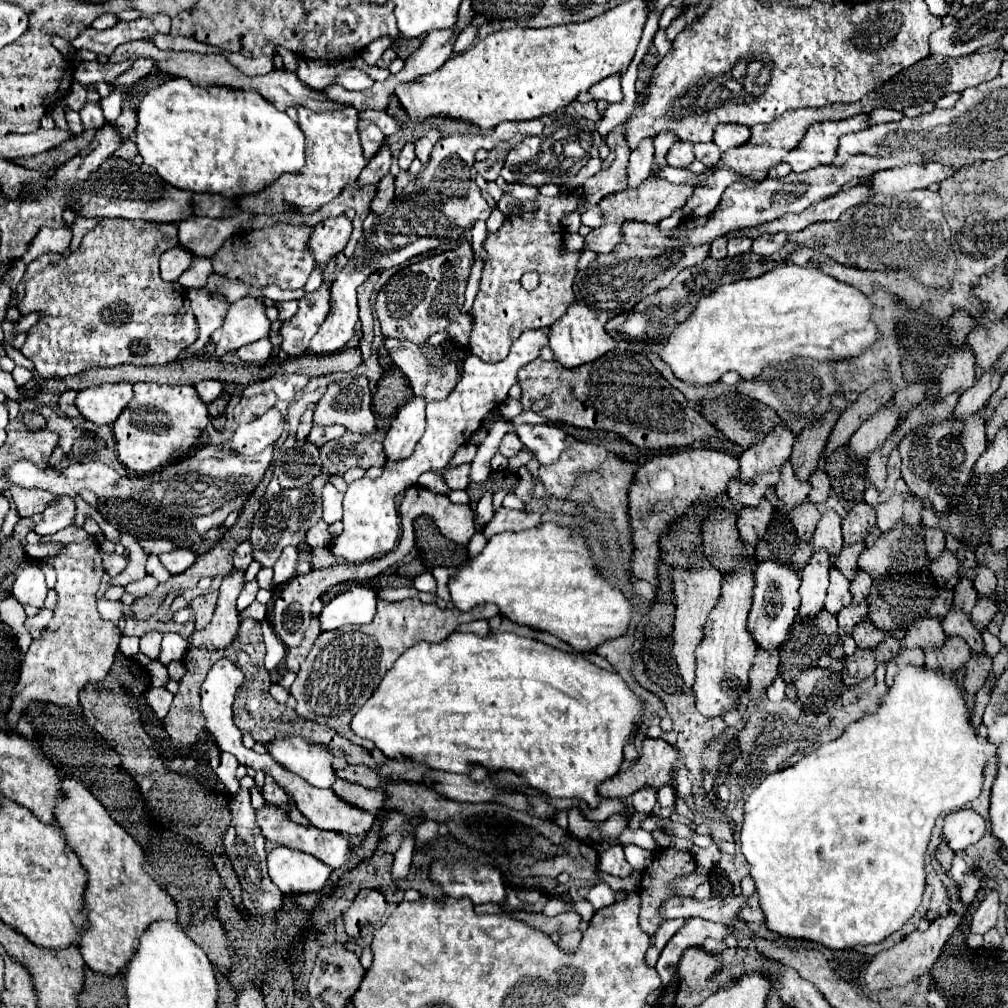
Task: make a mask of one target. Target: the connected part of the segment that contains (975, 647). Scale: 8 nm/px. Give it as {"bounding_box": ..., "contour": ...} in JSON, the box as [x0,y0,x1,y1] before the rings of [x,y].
{"bounding_box":[941,608,983,656],"contour":[[[951,608],[951,612],[943,618],[941,626],[943,626],[943,632],[945,632],[947,638],[951,638],[951,636],[963,638],[967,642],[969,650],[973,652],[973,656],[977,656],[977,654],[983,652],[981,634],[973,628],[969,616],[965,616],[963,612],[957,612],[957,608]]]}

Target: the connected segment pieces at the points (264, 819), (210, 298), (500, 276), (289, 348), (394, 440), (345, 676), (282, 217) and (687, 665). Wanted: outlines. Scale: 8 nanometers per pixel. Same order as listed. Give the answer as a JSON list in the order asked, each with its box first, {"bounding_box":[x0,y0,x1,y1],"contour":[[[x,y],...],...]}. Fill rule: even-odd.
[{"bounding_box":[257,804,351,870],"contour":[[[265,804],[261,810],[257,810],[257,824],[259,824],[263,836],[269,842],[273,842],[273,844],[289,844],[289,848],[297,848],[301,852],[307,852],[307,854],[315,856],[317,860],[321,860],[323,864],[327,864],[329,868],[333,868],[333,870],[341,868],[349,860],[351,848],[349,848],[349,842],[341,834],[327,834],[327,832],[323,832],[319,828],[299,826],[291,818],[287,818],[287,814],[283,810],[271,808],[269,804]]]},{"bounding_box":[179,274,249,360],"contour":[[[211,274],[205,288],[189,292],[191,308],[199,322],[199,338],[195,344],[191,344],[181,352],[179,360],[193,356],[193,352],[199,352],[199,350],[207,350],[207,358],[213,358],[211,356],[213,346],[209,344],[209,338],[221,326],[221,320],[229,304],[247,296],[247,290],[249,286],[241,284],[239,280],[225,280],[225,276]]]},{"bounding_box":[471,194,581,362],"contour":[[[559,194],[555,198],[537,196],[539,210],[523,212],[505,220],[497,234],[485,240],[489,260],[485,262],[481,288],[473,304],[473,332],[471,332],[471,354],[485,362],[503,360],[509,354],[513,340],[525,330],[553,326],[573,304],[573,278],[577,274],[577,260],[581,252],[565,252],[561,218],[581,204],[579,194]],[[525,272],[537,272],[541,282],[535,290],[527,292],[519,284]]]},{"bounding_box":[281,274,335,358],"contour":[[[335,274],[323,282],[313,294],[309,294],[309,302],[313,306],[305,306],[305,296],[299,300],[299,310],[297,314],[283,322],[281,326],[281,336],[283,336],[283,342],[281,342],[281,348],[283,352],[287,352],[291,358],[293,356],[301,356],[311,338],[315,336],[315,332],[319,330],[319,326],[325,322],[329,310],[331,310],[331,284],[335,282]]]},{"bounding_box":[383,396,425,460],"contour":[[[413,396],[401,412],[397,412],[393,426],[389,428],[383,450],[387,460],[405,460],[413,454],[417,440],[425,430],[425,400]]]},{"bounding_box":[291,598,463,750],"contour":[[[377,598],[377,616],[371,624],[345,626],[319,634],[313,650],[301,664],[291,686],[291,696],[297,700],[297,716],[317,724],[325,724],[347,738],[351,744],[371,750],[371,740],[353,736],[353,730],[349,728],[349,720],[353,718],[353,714],[361,708],[361,704],[369,700],[385,672],[407,648],[421,640],[445,640],[461,624],[461,620],[463,616],[457,608],[449,610],[439,608],[437,604],[423,604],[419,598],[407,598],[393,604],[383,604],[381,598]]]},{"bounding_box":[251,182,375,274],"contour":[[[357,182],[351,184],[349,188],[345,188],[345,192],[341,196],[335,197],[331,202],[322,206],[317,212],[312,214],[289,214],[279,213],[273,214],[273,216],[253,216],[251,218],[251,230],[257,230],[257,228],[265,228],[265,226],[271,226],[276,222],[287,222],[287,224],[308,225],[315,227],[317,223],[324,221],[327,218],[337,217],[345,213],[348,209],[353,209],[357,214],[353,218],[353,234],[345,246],[345,252],[341,252],[341,256],[337,256],[337,268],[335,268],[335,274],[341,272],[341,268],[349,262],[349,258],[353,256],[353,250],[357,246],[357,240],[361,238],[363,234],[363,220],[367,218],[369,214],[369,204],[373,200],[373,192],[375,192],[375,186],[369,186],[369,188],[357,188]]]},{"bounding_box":[673,562,721,688],"contour":[[[705,562],[705,568],[697,568],[697,572],[677,572],[673,570],[673,592],[675,592],[675,630],[673,630],[673,656],[679,668],[679,674],[687,688],[695,682],[695,648],[703,640],[703,628],[709,612],[715,608],[721,596],[721,574],[713,572],[713,566]]]}]

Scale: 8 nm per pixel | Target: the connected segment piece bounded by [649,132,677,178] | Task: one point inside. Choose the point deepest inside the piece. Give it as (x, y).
(663, 142)

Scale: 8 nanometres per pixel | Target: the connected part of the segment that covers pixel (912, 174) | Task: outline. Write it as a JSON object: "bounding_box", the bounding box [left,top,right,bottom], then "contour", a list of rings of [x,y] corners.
{"bounding_box":[871,162,955,194],"contour":[[[923,162],[923,164],[907,164],[895,170],[883,170],[873,174],[871,190],[873,194],[899,194],[909,192],[915,188],[927,188],[933,182],[941,182],[949,178],[955,170],[945,168],[937,162]]]}

